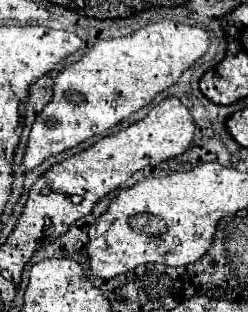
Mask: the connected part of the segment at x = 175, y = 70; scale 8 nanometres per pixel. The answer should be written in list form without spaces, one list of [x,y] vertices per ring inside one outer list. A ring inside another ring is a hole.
[[[175,21],[149,23],[133,35],[91,45],[77,63],[57,73],[53,97],[31,125],[23,165],[33,169],[43,163],[43,159],[71,149],[93,135],[101,135],[127,119],[133,111],[151,103],[157,93],[173,85],[189,65],[203,57],[207,47],[209,35],[205,29]]]

